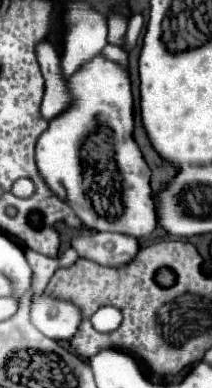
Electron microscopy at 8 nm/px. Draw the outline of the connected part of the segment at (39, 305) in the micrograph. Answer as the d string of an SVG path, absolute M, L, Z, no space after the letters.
M37 293L31 299L31 323L53 341L71 341L81 321L81 309L65 299L55 299L45 293Z

